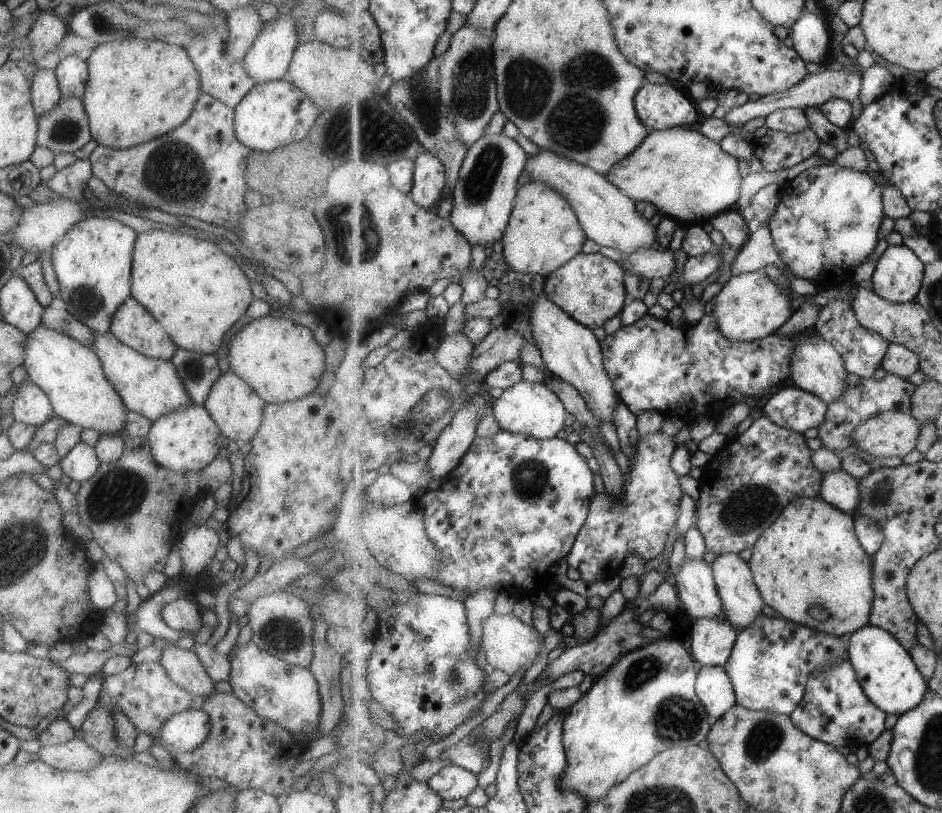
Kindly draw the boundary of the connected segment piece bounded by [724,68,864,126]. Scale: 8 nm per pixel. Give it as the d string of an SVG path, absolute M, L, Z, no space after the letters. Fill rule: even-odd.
M821 68L817 74L808 74L800 83L797 83L793 88L784 90L783 92L776 92L770 95L760 97L754 102L747 101L744 105L739 105L725 114L725 120L733 126L747 124L749 120L753 120L756 116L763 116L767 118L772 112L777 109L808 109L809 107L820 107L828 100L838 98L845 99L851 102L853 106L854 120L858 119L864 106L858 100L859 93L863 84L863 71L846 71L841 69L835 71L832 69Z

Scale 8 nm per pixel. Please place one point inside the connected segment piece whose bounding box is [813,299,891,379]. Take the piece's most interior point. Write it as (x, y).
(863, 350)

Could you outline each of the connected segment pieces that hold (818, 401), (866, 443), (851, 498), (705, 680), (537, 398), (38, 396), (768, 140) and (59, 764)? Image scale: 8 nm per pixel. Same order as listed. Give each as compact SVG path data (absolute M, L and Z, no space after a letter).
M792 383L781 386L764 405L764 411L775 424L801 434L821 426L828 408L822 398Z
M901 410L876 414L862 422L853 434L857 450L879 456L907 456L917 448L921 423Z
M844 469L827 473L822 482L820 497L855 517L861 504L860 480Z
M701 666L696 691L708 713L716 719L725 716L733 705L738 704L733 681L724 666Z
M521 381L514 384L504 392L497 392L497 399L493 403L493 415L500 428L512 433L523 433L541 440L550 439L563 429L567 418L567 407L563 404L555 391L552 391L548 383L534 383Z
M29 380L21 382L15 392L11 412L18 423L38 427L46 423L53 415L47 395Z
M809 126L800 133L767 130L764 137L755 137L751 142L751 146L756 158L763 164L763 170L774 173L783 170L783 168L791 168L791 166L811 158L811 156L817 154L821 142L818 132L815 132L815 129Z
M75 736L63 744L41 746L33 758L62 771L88 771L103 760L101 754L96 753L83 739Z

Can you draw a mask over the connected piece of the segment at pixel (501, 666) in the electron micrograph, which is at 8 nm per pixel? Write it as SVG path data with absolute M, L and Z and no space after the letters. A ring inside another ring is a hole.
M493 613L484 622L482 644L485 650L485 657L493 668L513 676L515 672L533 666L533 662L539 658L539 654L545 648L546 636L547 634L540 631L535 625L523 622L523 619L513 613L504 615Z

